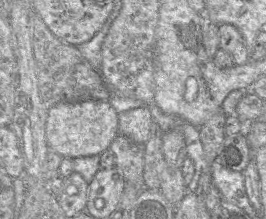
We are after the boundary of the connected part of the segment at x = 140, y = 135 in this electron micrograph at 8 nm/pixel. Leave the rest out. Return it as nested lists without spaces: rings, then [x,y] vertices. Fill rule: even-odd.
[[[148,106],[130,109],[118,114],[119,133],[141,146],[144,146],[150,138],[152,122]]]

